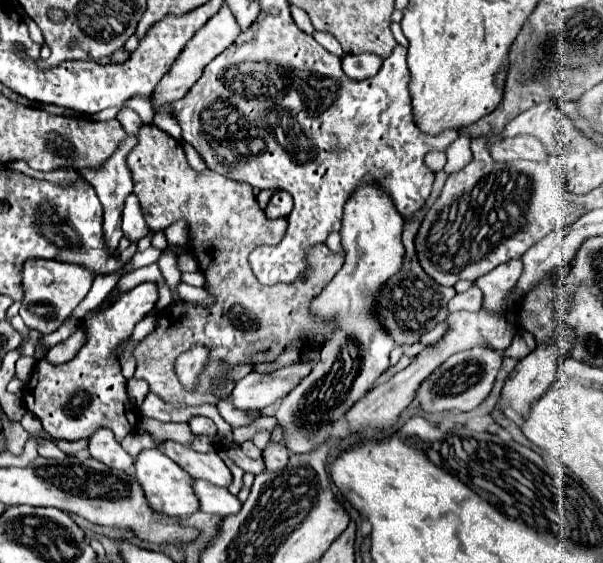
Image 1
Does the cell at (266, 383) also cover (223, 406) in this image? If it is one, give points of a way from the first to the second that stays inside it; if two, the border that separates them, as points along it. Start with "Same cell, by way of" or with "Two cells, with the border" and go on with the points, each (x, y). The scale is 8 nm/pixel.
Two cells, with the border (229, 399), (237, 408), (243, 410), (257, 409), (261, 411)

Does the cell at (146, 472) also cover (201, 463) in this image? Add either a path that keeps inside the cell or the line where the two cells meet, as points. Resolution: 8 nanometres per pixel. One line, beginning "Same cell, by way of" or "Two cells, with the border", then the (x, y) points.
Two cells, with the border (161, 446), (162, 451), (173, 462), (176, 462), (181, 468), (190, 473), (194, 479)

